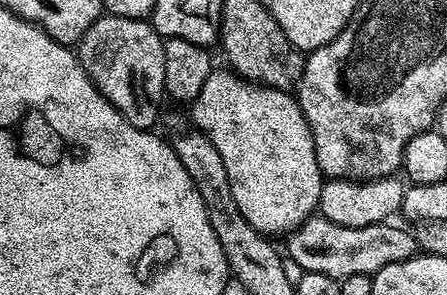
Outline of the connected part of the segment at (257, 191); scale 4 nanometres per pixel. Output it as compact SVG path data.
M214 69L208 81L204 81L204 89L200 89L194 98L192 110L194 126L206 134L208 141L216 145L220 157L224 157L232 197L236 197L236 205L240 205L240 213L244 213L248 225L267 237L281 236L293 231L319 210L318 198L322 192L324 176L316 161L310 126L293 94L277 91L275 87L259 87L229 69Z

